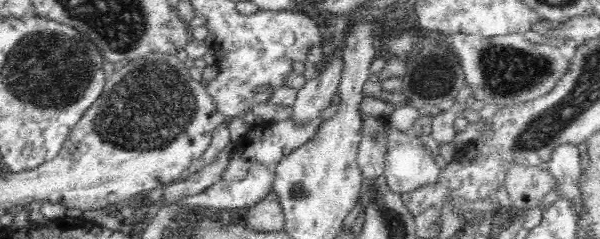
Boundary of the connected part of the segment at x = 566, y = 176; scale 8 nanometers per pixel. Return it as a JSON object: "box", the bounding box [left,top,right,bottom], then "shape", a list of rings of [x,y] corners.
{"box":[549,142,582,200],"shape":[[[572,142],[559,143],[550,153],[549,169],[558,182],[558,190],[563,192],[563,198],[582,200],[577,192],[577,176],[581,174],[581,150]]]}

